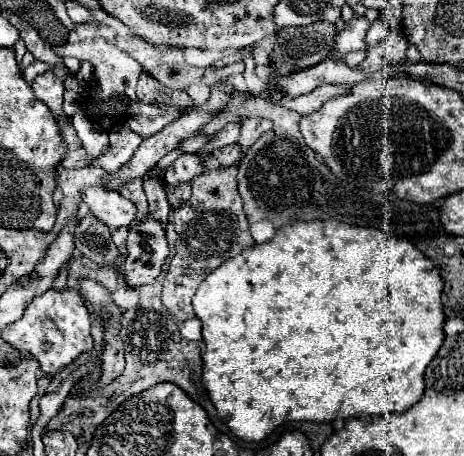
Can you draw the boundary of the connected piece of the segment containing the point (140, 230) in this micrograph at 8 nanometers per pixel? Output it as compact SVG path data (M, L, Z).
M150 214L142 222L134 222L128 228L126 250L126 260L122 266L126 282L130 286L154 282L170 254L164 226Z

